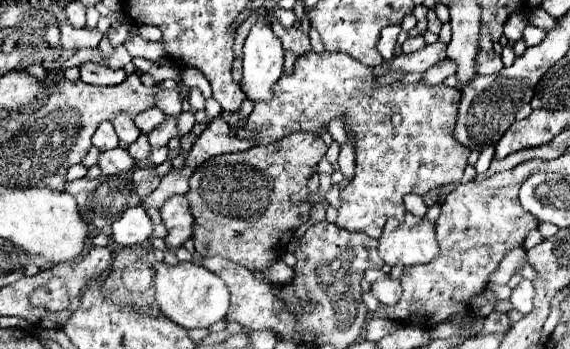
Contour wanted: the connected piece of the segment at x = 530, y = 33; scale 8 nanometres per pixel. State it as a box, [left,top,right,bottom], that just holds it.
[522,25,548,47]

